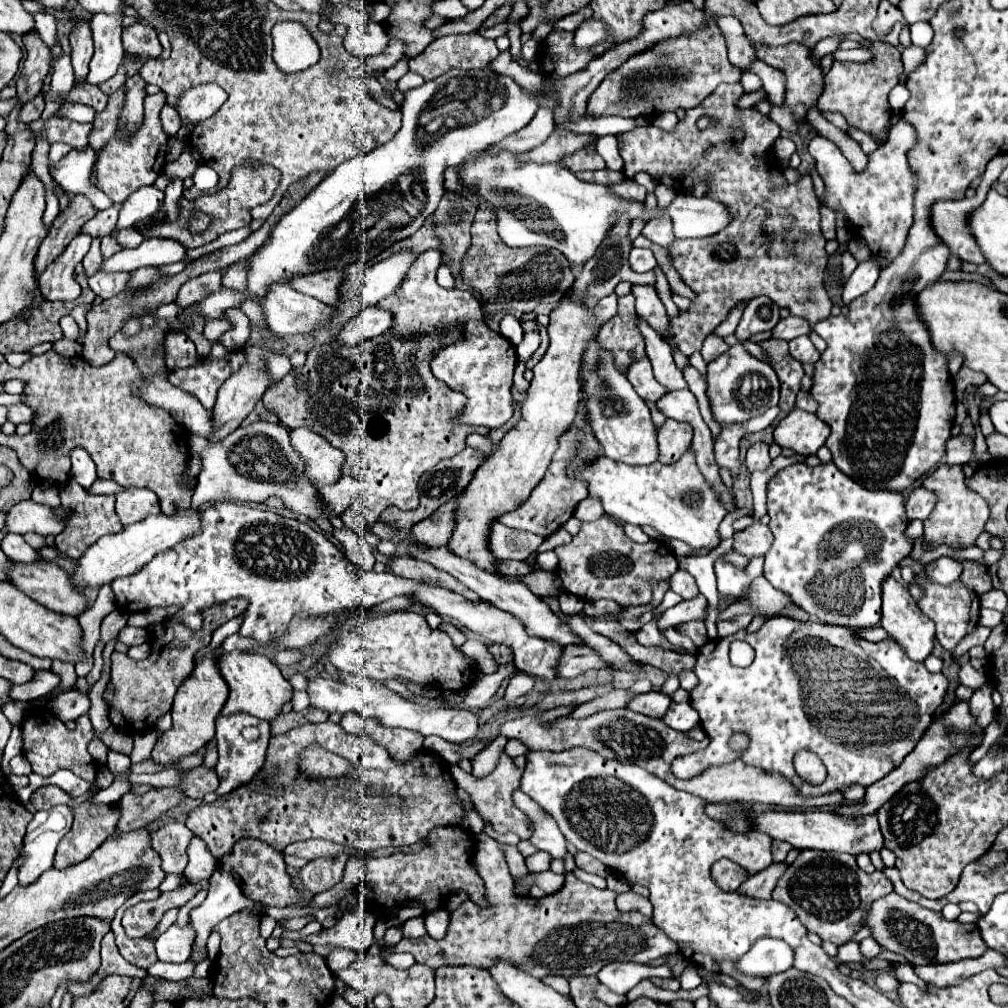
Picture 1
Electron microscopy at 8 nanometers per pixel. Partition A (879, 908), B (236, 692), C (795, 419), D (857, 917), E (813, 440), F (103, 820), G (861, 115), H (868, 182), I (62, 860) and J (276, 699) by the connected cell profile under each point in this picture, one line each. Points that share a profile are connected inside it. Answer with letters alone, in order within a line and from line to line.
A
B J
C E
D
F I
G
H

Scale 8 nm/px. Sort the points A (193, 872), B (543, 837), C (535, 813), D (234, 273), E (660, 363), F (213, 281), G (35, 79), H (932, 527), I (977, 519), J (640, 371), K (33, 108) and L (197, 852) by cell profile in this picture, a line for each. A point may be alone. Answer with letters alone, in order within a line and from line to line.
A L
B C
D
E
F
G
H I
J
K

